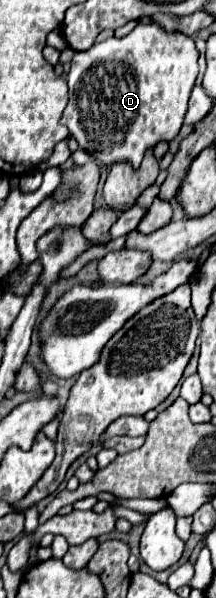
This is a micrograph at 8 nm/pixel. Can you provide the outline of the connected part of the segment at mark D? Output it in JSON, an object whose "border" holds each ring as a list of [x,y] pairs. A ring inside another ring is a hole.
{"border":[[[139,23],[123,39],[107,39],[93,45],[89,51],[75,53],[69,71],[69,103],[63,111],[63,121],[69,127],[71,137],[79,143],[79,149],[87,151],[101,165],[111,167],[115,163],[129,163],[135,171],[145,155],[161,141],[173,141],[183,125],[187,101],[195,85],[199,67],[199,53],[195,41],[183,33],[167,33],[157,23]]]}

